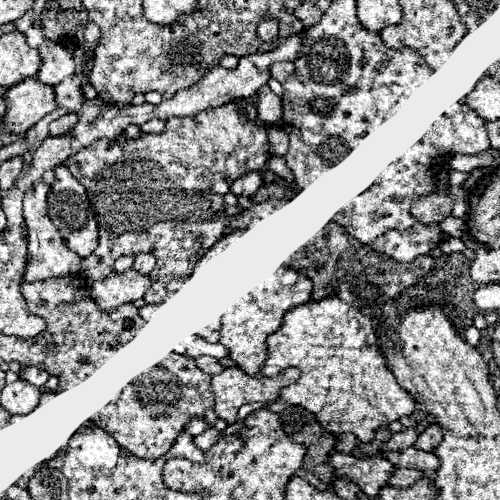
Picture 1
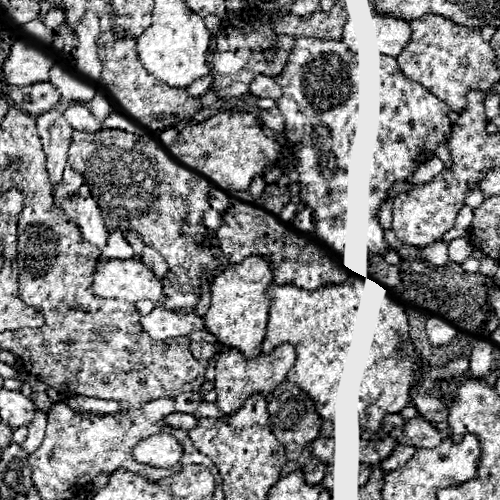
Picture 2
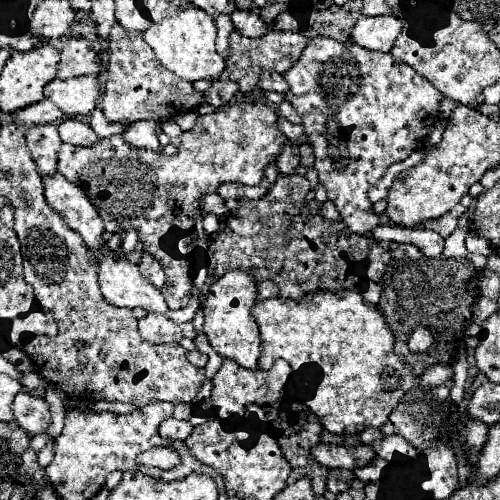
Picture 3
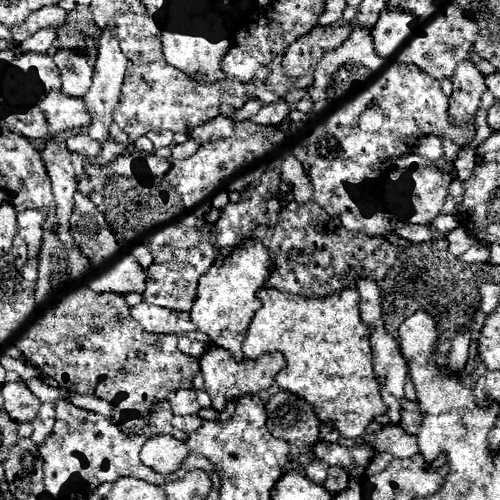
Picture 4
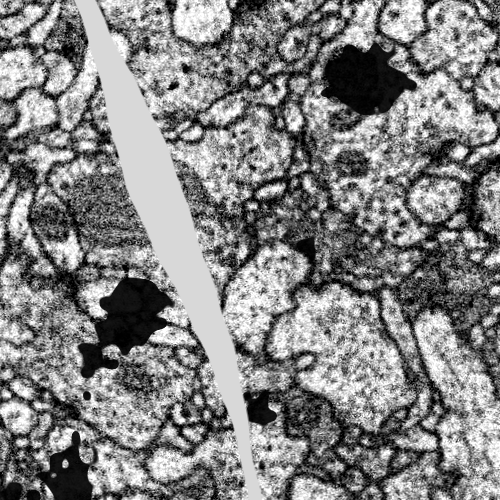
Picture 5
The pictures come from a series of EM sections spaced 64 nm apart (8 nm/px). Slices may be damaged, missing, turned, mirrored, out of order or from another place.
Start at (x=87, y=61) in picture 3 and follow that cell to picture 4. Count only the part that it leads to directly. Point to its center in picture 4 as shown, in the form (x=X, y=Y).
(x=76, y=73)

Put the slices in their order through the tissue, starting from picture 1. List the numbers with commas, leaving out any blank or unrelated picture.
1, 5, 4, 2, 3

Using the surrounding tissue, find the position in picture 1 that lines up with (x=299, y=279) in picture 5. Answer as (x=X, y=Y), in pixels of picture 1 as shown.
(x=293, y=304)

